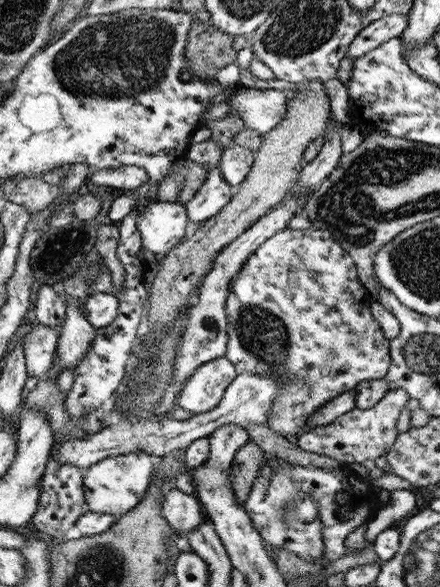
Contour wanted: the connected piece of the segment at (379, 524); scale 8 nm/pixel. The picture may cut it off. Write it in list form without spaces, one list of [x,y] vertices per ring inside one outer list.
[[[397,489],[391,492],[391,497],[385,507],[381,508],[375,518],[371,519],[365,528],[364,540],[367,546],[372,546],[373,541],[397,520],[406,520],[415,508],[415,495],[407,489]]]

